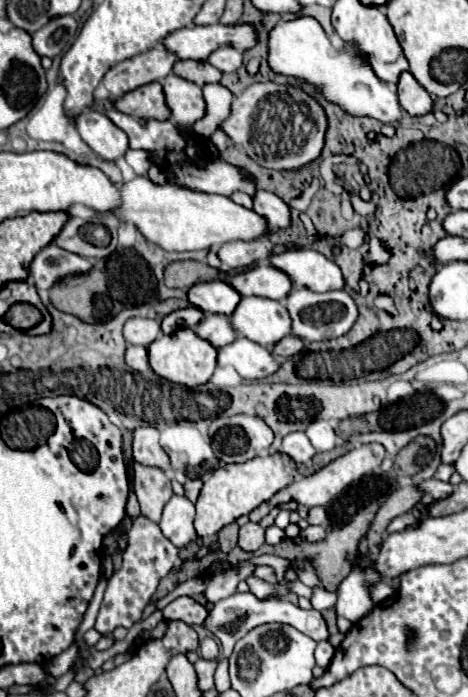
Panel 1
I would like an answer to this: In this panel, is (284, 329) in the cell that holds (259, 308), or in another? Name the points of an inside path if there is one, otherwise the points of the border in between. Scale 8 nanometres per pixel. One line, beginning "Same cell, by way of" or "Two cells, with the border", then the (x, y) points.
Same cell, by way of (267, 324)

